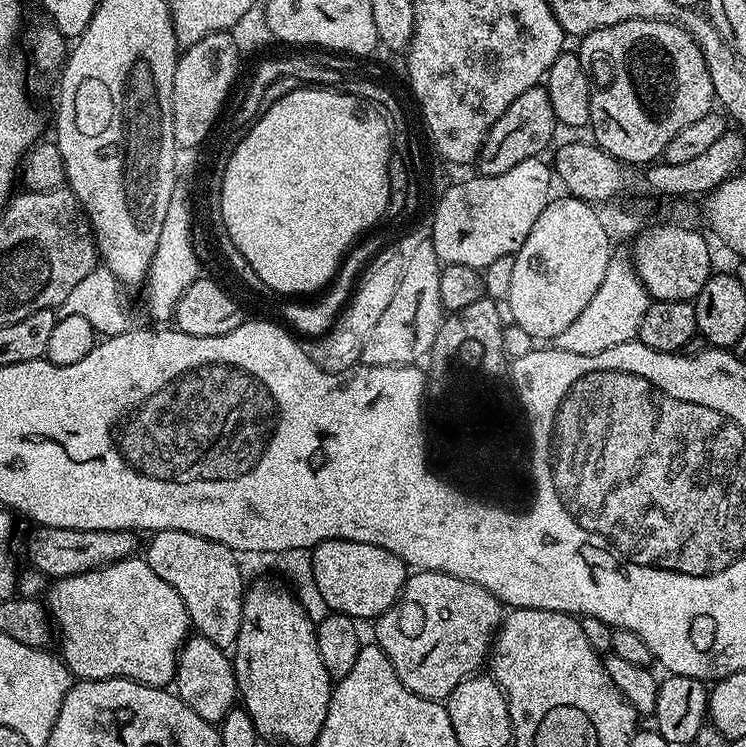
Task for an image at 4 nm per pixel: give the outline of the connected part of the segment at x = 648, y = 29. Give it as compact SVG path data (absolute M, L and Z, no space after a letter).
M623 20L614 26L606 26L586 34L579 44L578 55L586 70L588 80L592 84L590 118L588 119L590 133L592 132L591 139L606 154L610 154L616 160L621 160L624 164L647 166L659 161L663 157L666 146L670 146L670 142L674 139L674 134L678 134L678 130L686 130L686 126L690 126L690 122L698 122L698 118L706 118L706 114L713 111L714 105L717 103L714 82L710 82L710 70L706 70L706 58L698 46L698 42L694 42L694 38L681 24L670 20Z

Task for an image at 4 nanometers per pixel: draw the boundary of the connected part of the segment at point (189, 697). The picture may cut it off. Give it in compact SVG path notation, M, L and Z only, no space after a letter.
M199 634L189 635L176 659L176 679L174 691L198 718L206 718L206 722L221 725L223 719L237 707L236 675L232 669L229 653L223 648L214 646L210 638Z

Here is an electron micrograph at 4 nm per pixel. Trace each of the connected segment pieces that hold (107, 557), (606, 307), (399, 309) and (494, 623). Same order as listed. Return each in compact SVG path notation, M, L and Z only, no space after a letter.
M39 526L31 530L33 532L24 540L24 556L28 559L27 563L53 581L89 572L137 555L136 547L141 540L136 532L126 530L66 530Z
M613 258L606 266L606 278L602 278L602 286L594 298L558 334L555 338L555 347L566 350L570 354L598 354L602 350L610 350L615 344L626 344L637 339L642 322L642 314L646 314L650 303L648 291L644 289L644 283L636 276L636 270L627 259Z
M416 248L416 256L412 256L412 264L408 264L408 276L404 276L404 284L400 284L400 292L396 292L396 300L391 299L390 306L382 313L382 318L375 323L362 346L360 359L363 363L374 366L412 366L415 360L420 360L431 353L434 346L434 338L438 334L440 325L445 318L445 310L442 306L442 298L438 294L438 278L442 265L434 254L434 248Z
M416 570L405 580L397 600L381 616L376 617L374 640L386 658L390 658L390 666L394 666L394 674L398 674L402 686L427 700L444 702L458 682L467 676L477 675L483 669L480 668L483 664L485 667L501 619L502 605L494 594L490 594L490 590L445 572Z

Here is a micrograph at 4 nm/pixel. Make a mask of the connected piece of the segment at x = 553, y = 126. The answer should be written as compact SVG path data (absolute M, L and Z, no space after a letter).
M537 86L526 90L526 94L521 94L510 102L510 107L498 122L486 134L484 144L480 148L479 154L474 161L474 168L481 176L493 176L494 174L506 174L506 170L511 170L518 166L518 162L535 160L548 148L548 143L552 140L552 135L558 131L554 108L550 106L548 89L544 86Z

